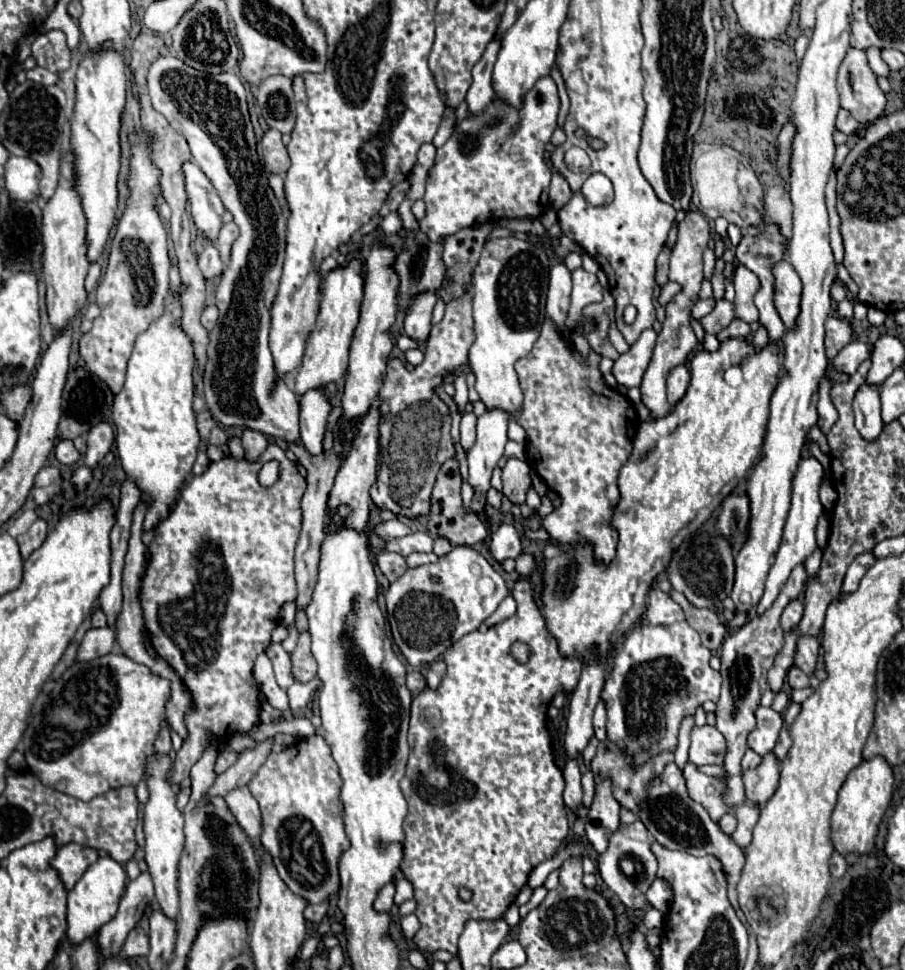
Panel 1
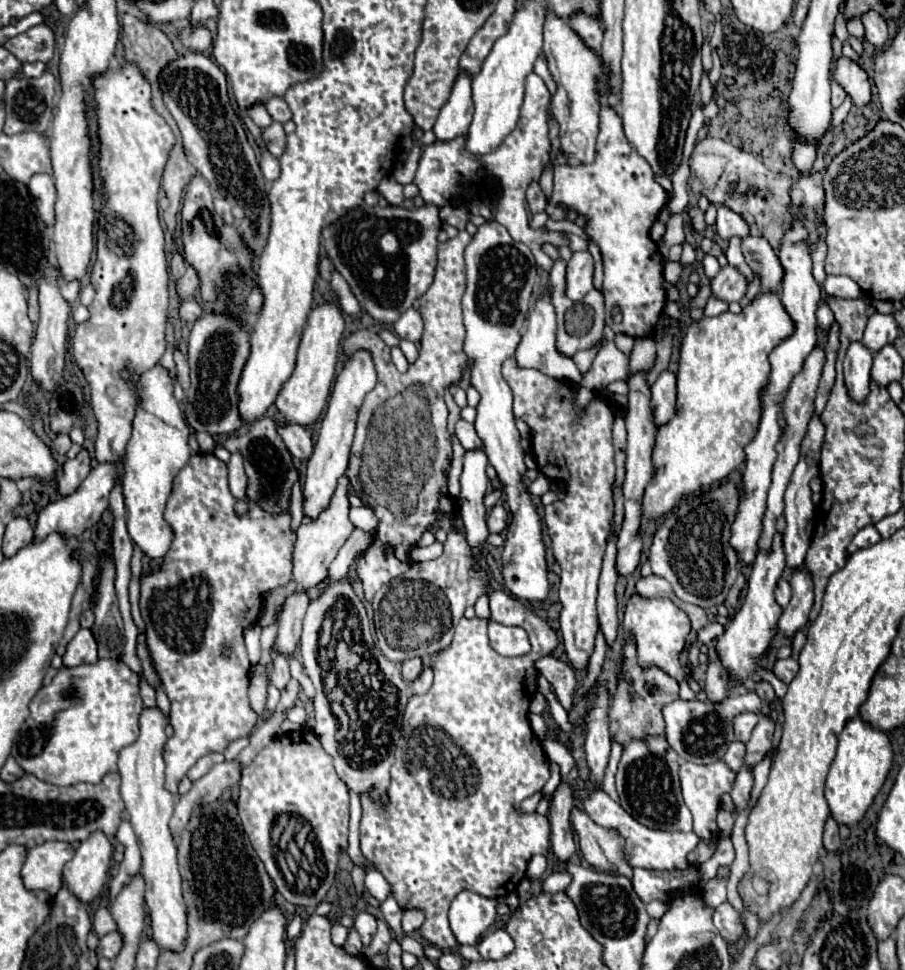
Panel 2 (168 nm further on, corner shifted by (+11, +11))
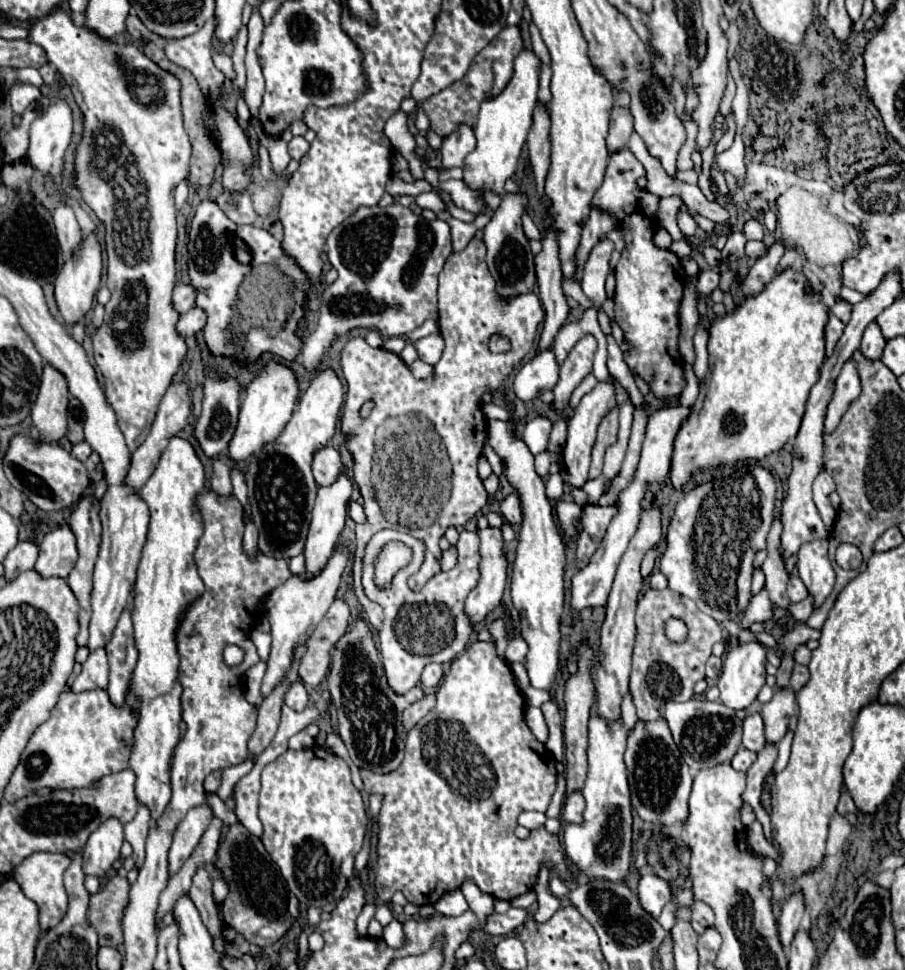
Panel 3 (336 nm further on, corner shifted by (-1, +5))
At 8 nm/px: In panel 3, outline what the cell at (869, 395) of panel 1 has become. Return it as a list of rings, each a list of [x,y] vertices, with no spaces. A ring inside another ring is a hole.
[[[876,322],[868,324],[868,328],[864,330],[864,336],[862,336],[862,344],[860,344],[860,352],[864,354],[864,358],[868,360],[880,360],[882,358],[882,350],[886,346],[886,340],[878,328]]]

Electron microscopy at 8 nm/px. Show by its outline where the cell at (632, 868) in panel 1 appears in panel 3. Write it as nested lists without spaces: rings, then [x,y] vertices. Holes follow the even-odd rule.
[[[574,792],[566,798],[564,802],[564,810],[562,810],[562,818],[566,822],[584,822],[584,796],[580,792]]]

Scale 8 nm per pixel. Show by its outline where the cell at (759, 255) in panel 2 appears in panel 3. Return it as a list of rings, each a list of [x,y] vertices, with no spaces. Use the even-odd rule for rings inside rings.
[[[748,242],[746,244],[746,256],[748,258],[762,258],[768,252],[764,242]]]

